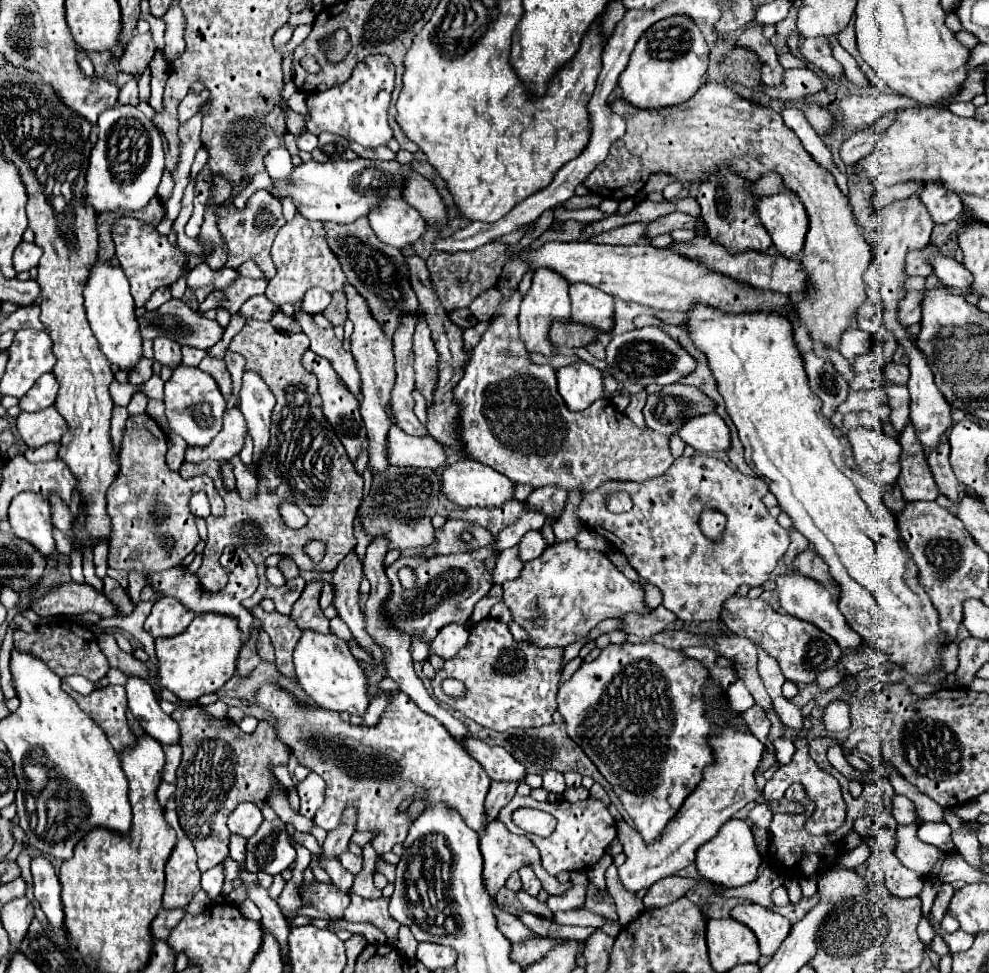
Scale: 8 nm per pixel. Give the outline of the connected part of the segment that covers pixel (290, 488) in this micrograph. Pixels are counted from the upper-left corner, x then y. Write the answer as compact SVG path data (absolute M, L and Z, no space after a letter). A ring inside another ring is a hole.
M248 319L244 329L230 341L230 351L240 353L246 359L246 369L258 371L258 375L262 375L264 383L276 397L276 407L272 413L270 451L266 451L266 459L262 459L262 475L266 475L266 483L258 483L258 499L246 501L238 495L238 491L228 493L226 487L222 487L222 479L218 479L218 461L184 461L180 467L180 475L184 479L190 479L194 475L210 477L218 485L216 491L226 503L226 511L220 517L210 515L206 519L208 541L202 565L196 571L200 587L204 591L216 593L226 585L226 571L220 567L218 559L228 543L240 543L256 563L260 579L256 593L250 599L242 601L242 605L252 609L260 603L260 599L268 597L274 601L276 611L280 615L290 615L290 607L304 591L304 579L296 577L282 587L272 587L266 579L264 559L268 555L282 553L292 557L300 571L334 571L336 565L356 547L352 523L354 511L358 509L358 503L364 493L362 475L358 475L354 463L348 459L342 443L334 435L330 423L326 423L326 417L322 415L322 399L318 395L316 375L306 371L302 365L302 355L308 345L310 341L304 333L282 333L270 323L256 319ZM282 499L290 499L308 515L306 527L290 531L282 523L282 517L278 515L278 503L282 503ZM310 541L322 541L326 545L322 561L312 561L304 551L304 545Z

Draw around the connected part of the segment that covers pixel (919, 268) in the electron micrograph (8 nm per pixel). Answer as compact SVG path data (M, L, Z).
M924 249L922 251L908 251L906 253L906 275L908 277L912 277L912 275L924 277L928 281L928 289L942 287L942 283L938 283L938 279L930 273L930 265L926 263Z

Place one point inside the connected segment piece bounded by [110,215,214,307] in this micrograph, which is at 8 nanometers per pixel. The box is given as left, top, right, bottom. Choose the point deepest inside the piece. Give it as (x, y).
(150, 261)

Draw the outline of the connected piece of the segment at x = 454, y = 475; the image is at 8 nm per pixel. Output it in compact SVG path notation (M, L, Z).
M458 459L454 465L446 465L440 471L440 491L442 495L452 501L460 509L468 507L500 507L502 503L512 499L514 481L506 479L502 473L474 461L474 459Z

